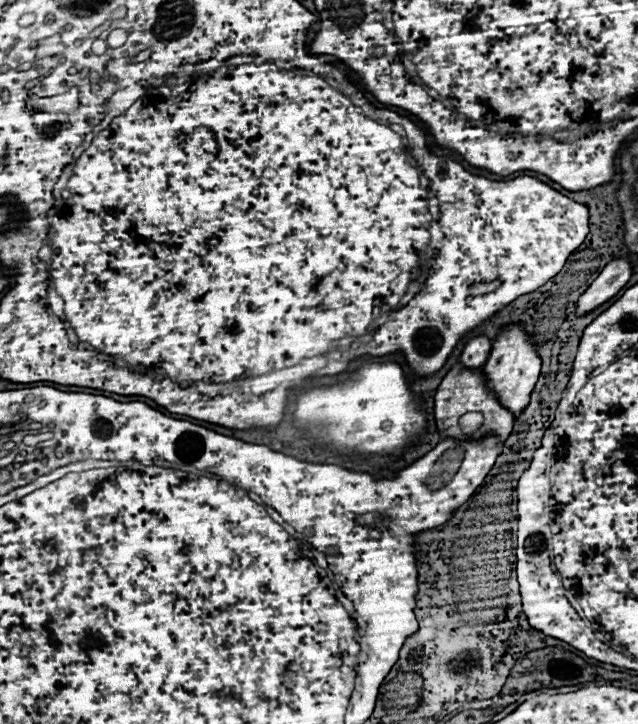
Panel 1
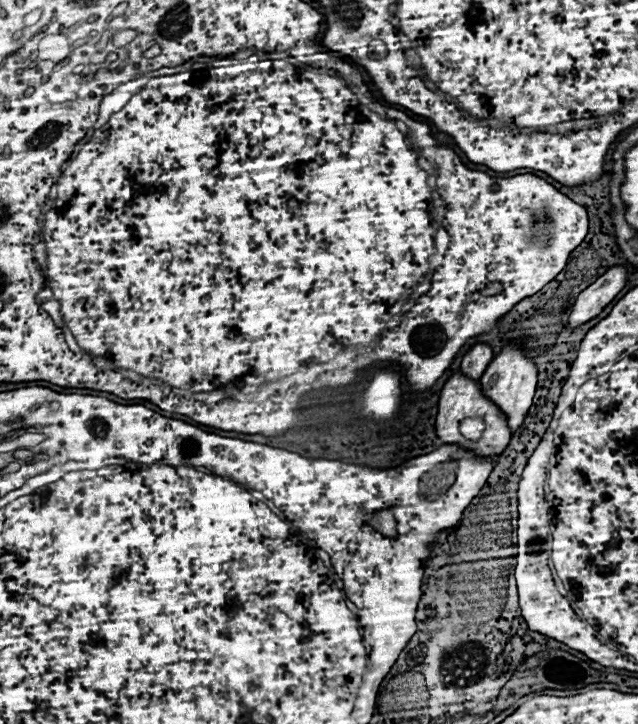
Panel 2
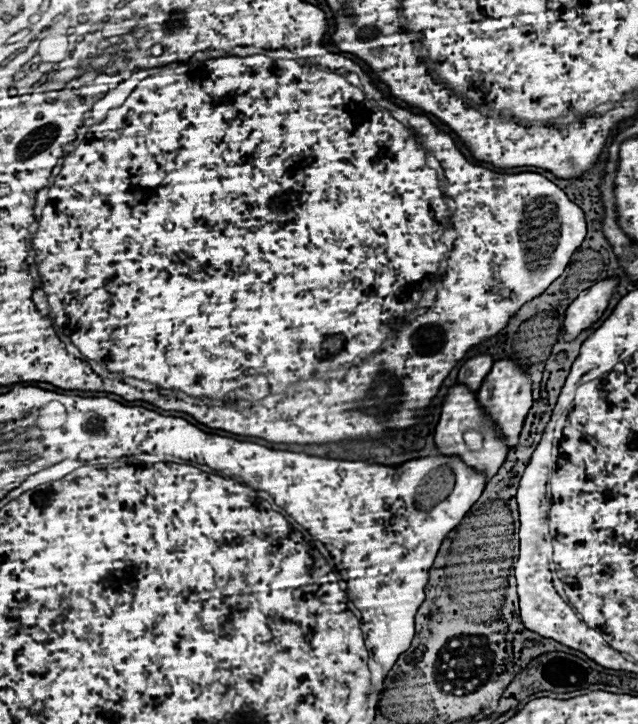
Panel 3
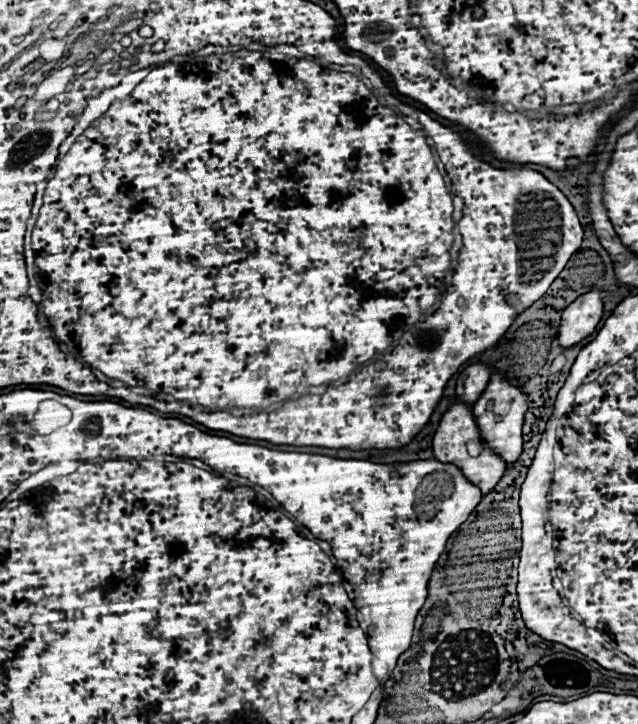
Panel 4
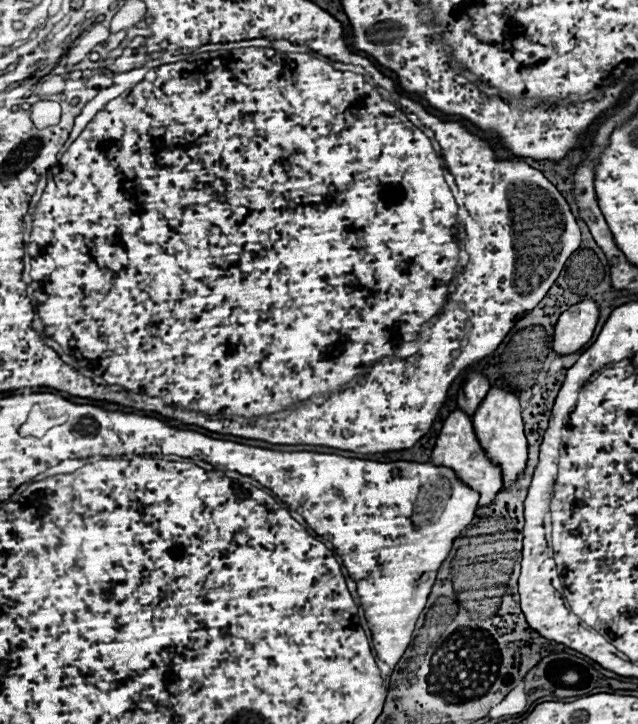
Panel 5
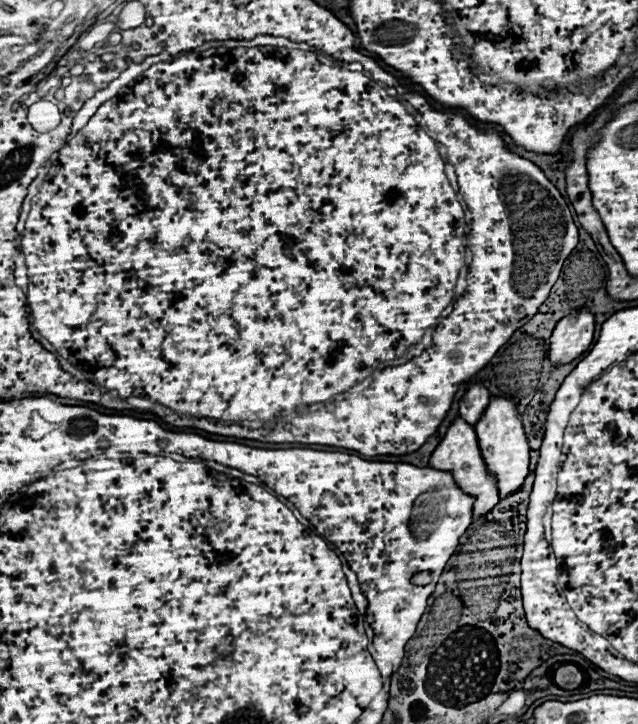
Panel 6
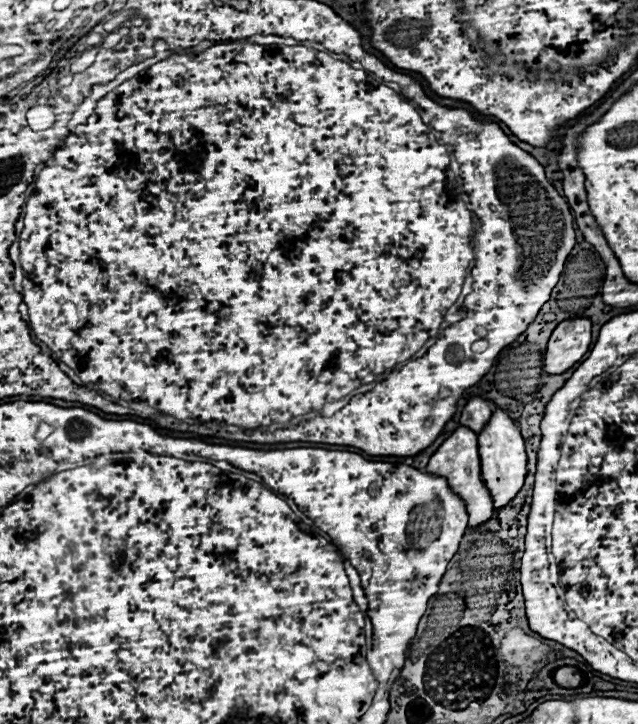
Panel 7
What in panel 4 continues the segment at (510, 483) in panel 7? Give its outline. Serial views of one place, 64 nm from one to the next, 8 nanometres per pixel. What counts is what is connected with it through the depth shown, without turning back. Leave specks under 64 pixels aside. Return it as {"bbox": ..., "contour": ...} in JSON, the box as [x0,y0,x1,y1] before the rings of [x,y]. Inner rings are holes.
{"bbox":[474,374,528,468],"contour":[[[494,374],[486,386],[486,390],[482,392],[482,396],[478,398],[478,402],[474,404],[474,418],[476,424],[480,428],[482,440],[496,452],[502,456],[502,460],[506,462],[506,466],[510,468],[512,464],[518,462],[520,454],[522,454],[522,424],[524,424],[524,414],[528,410],[528,398],[522,392],[520,386],[512,386],[506,378]]]}

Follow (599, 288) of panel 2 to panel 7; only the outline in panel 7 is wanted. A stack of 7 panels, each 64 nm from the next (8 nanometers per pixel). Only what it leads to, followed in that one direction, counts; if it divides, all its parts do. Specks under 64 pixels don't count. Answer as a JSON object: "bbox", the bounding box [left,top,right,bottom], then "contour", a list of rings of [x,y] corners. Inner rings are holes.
{"bbox":[544,318,590,376],"contour":[[[574,318],[564,320],[552,332],[546,352],[544,352],[544,372],[548,376],[562,374],[572,368],[580,358],[588,352],[590,346],[590,320],[588,318]]]}

